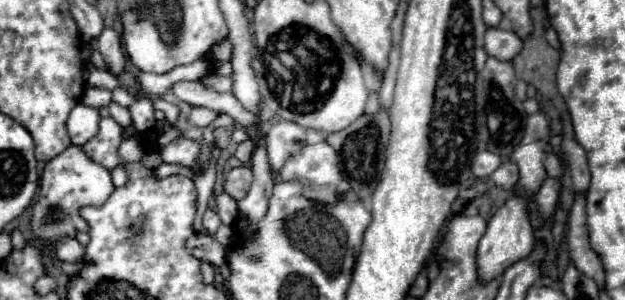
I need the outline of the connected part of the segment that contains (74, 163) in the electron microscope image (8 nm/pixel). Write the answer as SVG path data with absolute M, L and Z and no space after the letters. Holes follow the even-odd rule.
M69 146L63 154L55 156L51 162L47 162L43 176L41 176L41 190L39 200L33 206L33 218L31 226L33 232L43 238L47 244L53 244L61 236L75 236L75 232L83 230L87 232L87 222L79 218L79 208L83 206L101 206L113 192L113 182L109 170L105 170L101 164L95 164L87 158L83 148ZM57 210L59 218L49 220L49 212Z

